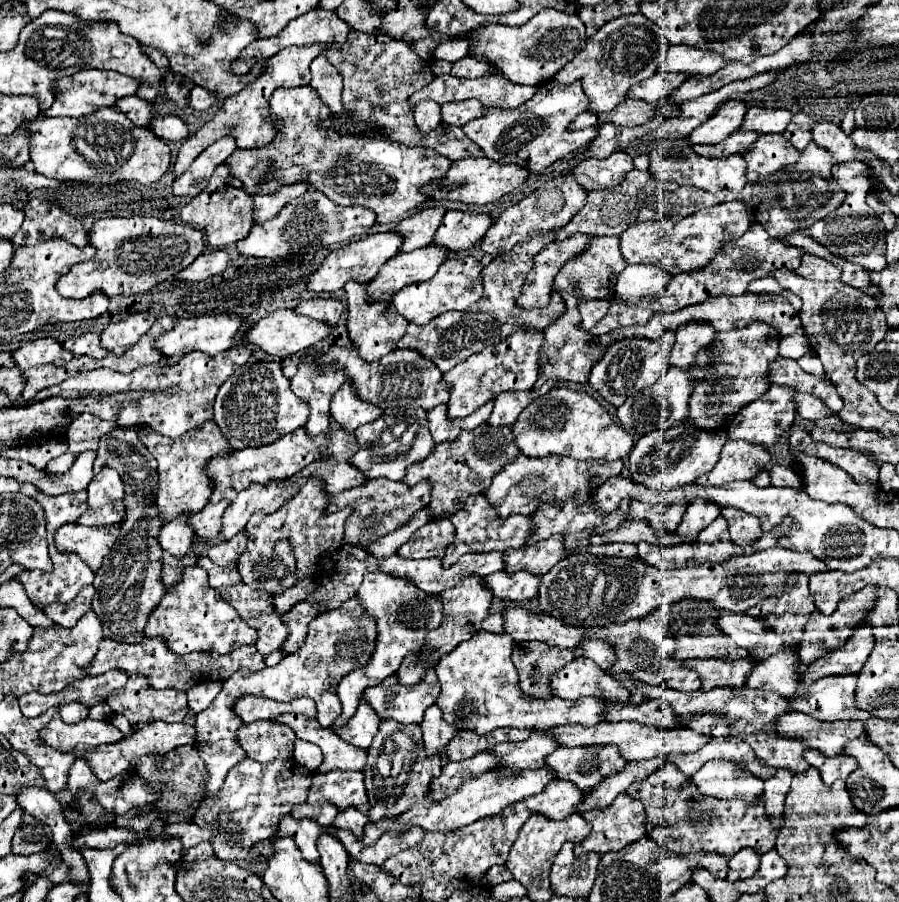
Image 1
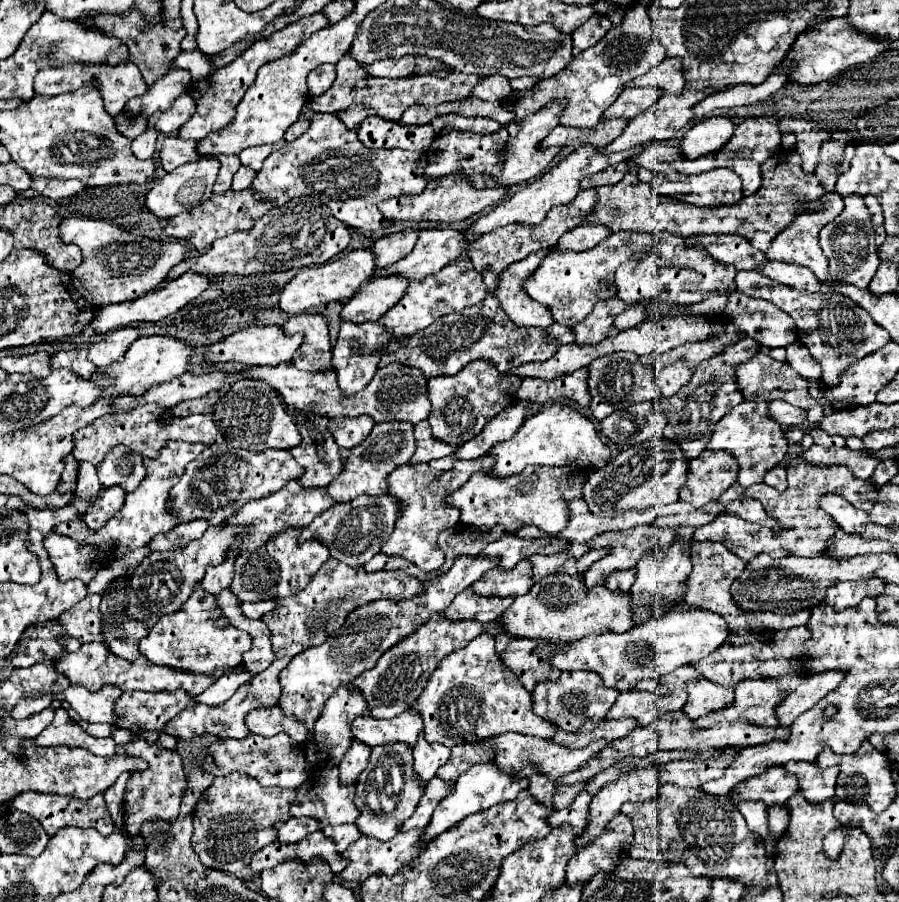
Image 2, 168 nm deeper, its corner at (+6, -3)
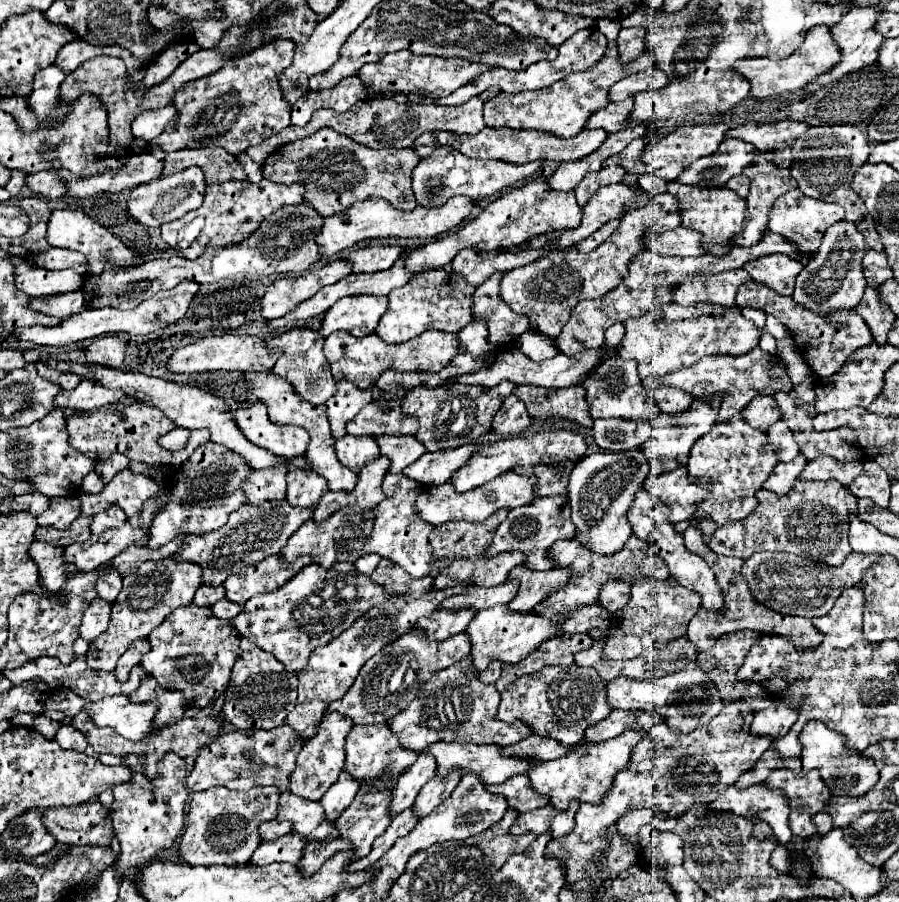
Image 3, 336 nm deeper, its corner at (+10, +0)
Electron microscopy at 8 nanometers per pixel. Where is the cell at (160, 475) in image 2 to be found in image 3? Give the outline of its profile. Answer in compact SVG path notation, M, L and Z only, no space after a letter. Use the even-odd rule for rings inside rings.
M159 498L147 500L147 504L141 512L141 518L139 518L143 528L133 530L129 526L129 522L125 522L121 528L111 528L99 536L91 536L85 544L67 546L63 552L65 562L75 564L77 570L81 570L81 572L93 572L101 564L115 558L125 548L135 546L135 544L145 544L151 520L157 512L157 506L159 506Z

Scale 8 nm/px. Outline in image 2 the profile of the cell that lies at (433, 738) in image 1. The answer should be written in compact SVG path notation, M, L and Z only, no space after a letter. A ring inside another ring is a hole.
M421 735L421 739L417 741L417 747L413 747L413 759L415 759L415 773L421 781L429 783L437 769L447 763L451 755L451 749L441 745L441 743L427 743L425 735Z

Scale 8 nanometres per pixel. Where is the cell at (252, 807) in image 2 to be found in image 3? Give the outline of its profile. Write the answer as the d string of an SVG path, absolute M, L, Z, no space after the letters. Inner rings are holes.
M213 786L205 792L191 794L187 828L179 844L179 860L189 866L241 866L247 864L253 850L261 844L257 828L261 822L277 818L279 788L257 786L249 792L235 792L223 786Z

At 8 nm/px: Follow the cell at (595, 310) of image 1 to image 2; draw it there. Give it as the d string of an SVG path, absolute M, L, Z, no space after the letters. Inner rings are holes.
M621 231L621 233L611 233L597 247L583 253L553 251L541 261L537 271L527 279L523 287L531 299L539 301L551 311L553 321L563 325L577 325L581 323L581 319L585 319L591 313L593 305L599 299L607 299L607 291L617 293L617 287L613 281L617 267L625 259L649 249L649 245L651 245L649 233Z

